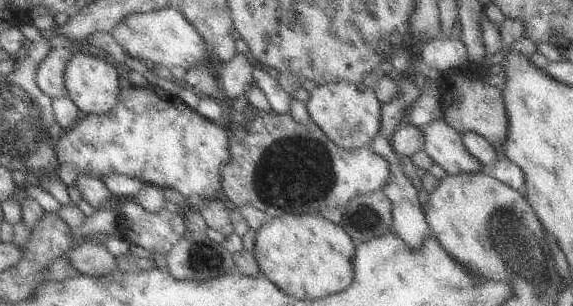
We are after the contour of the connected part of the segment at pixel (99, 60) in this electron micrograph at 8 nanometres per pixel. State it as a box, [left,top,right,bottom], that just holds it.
[64,54,121,115]

